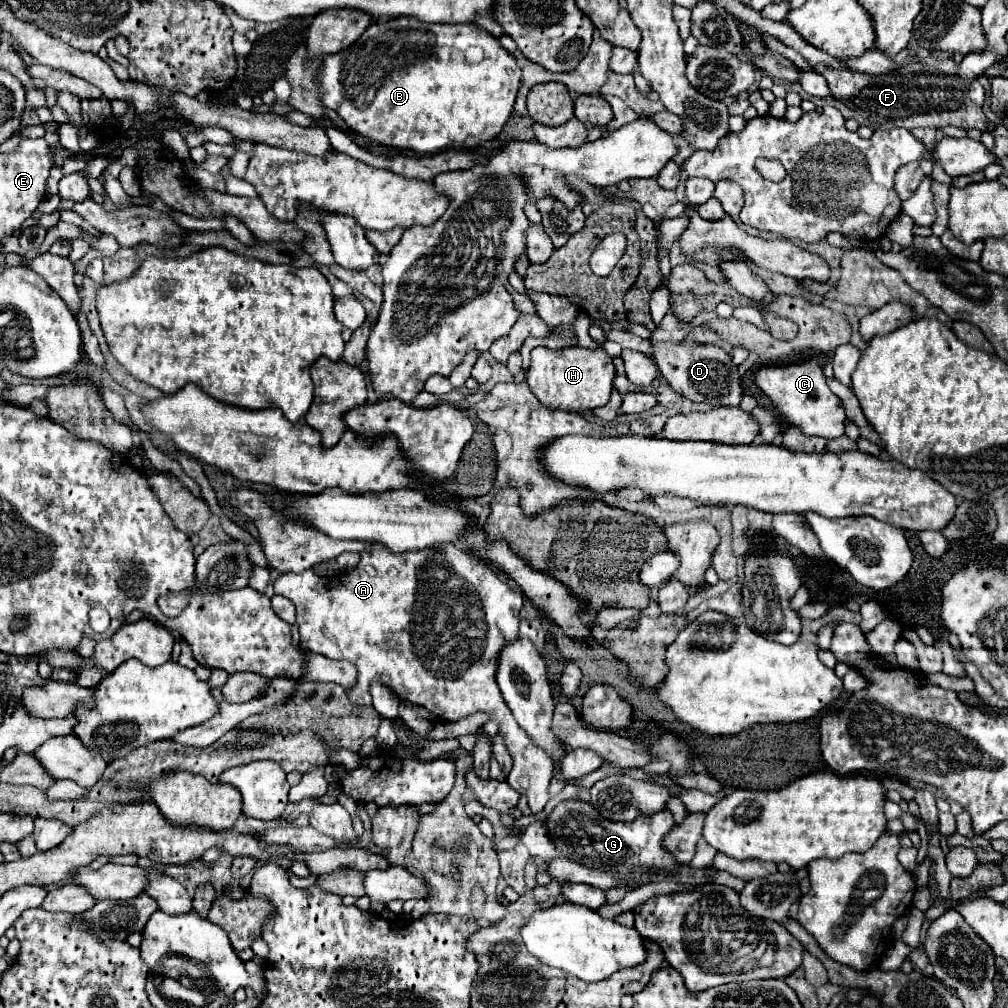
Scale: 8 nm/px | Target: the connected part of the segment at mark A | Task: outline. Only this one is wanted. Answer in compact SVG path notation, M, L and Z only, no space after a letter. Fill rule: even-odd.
M375 543L369 553L361 553L359 565L349 573L331 579L319 577L311 569L305 573L283 573L275 579L273 587L275 593L291 599L297 607L303 649L329 659L347 659L357 665L357 685L347 691L353 705L369 705L369 683L375 679L391 687L399 699L425 707L441 721L457 721L477 711L489 713L491 719L501 723L499 735L505 739L515 761L507 783L527 797L533 813L545 809L551 799L549 783L553 763L549 761L549 755L517 725L495 681L497 649L519 635L519 611L523 607L521 591L511 589L493 573L493 569L489 569L489 565L473 559L465 549L457 549L455 543L431 545L417 553L391 553L385 545Z

